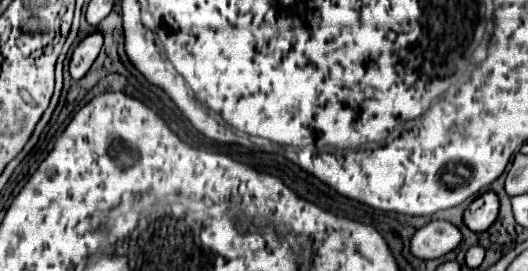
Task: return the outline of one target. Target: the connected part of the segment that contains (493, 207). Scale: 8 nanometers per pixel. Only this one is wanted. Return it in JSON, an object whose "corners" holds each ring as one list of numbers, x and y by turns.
{"corners":[[493,190,483,192,477,196,471,206,465,210,465,224,473,232,485,232,499,214,499,198]]}

